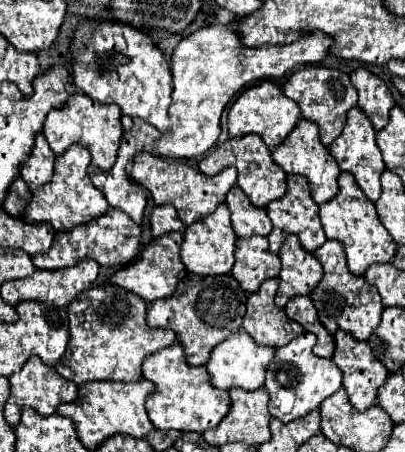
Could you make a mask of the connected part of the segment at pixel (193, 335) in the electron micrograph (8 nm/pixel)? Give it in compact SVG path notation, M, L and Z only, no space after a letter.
M188 274L176 286L170 298L162 298L148 304L148 326L150 328L170 328L176 332L176 340L184 346L184 354L190 366L202 366L216 344L238 332L242 326L242 316L246 312L246 298L236 280L230 274L224 276L196 276Z

